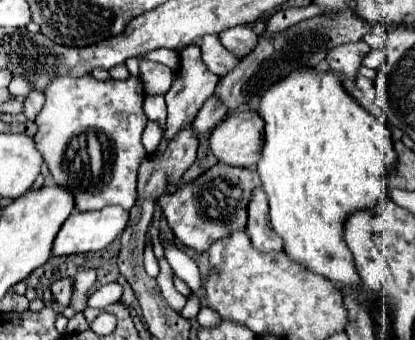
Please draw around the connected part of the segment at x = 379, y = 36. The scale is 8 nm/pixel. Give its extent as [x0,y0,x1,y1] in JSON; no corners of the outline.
[363,31,387,51]

